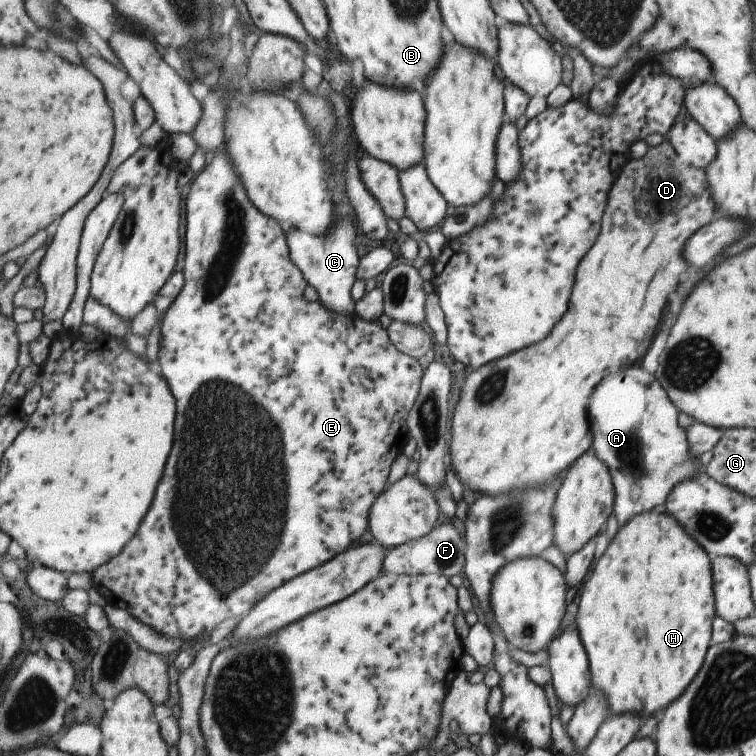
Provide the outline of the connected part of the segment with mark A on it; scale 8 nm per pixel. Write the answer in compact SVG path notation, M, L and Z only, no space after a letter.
M627 368L627 370L621 370L619 374L613 374L613 376L605 378L605 382L601 382L601 386L597 386L597 394L593 394L593 406L591 406L591 423L594 434L593 446L595 454L609 467L614 480L614 487L616 490L614 515L617 518L619 526L622 527L624 524L627 524L629 520L633 520L633 516L637 516L637 514L641 514L641 512L650 511L651 508L655 508L655 506L665 505L669 495L677 485L685 481L690 481L695 475L703 470L703 466L701 466L696 456L692 453L688 430L684 426L681 426L680 420L678 419L680 413L681 410L676 403L672 401L672 398L668 395L668 391L661 384L661 381L655 378L653 374L649 374L647 370L643 370L643 368Z

